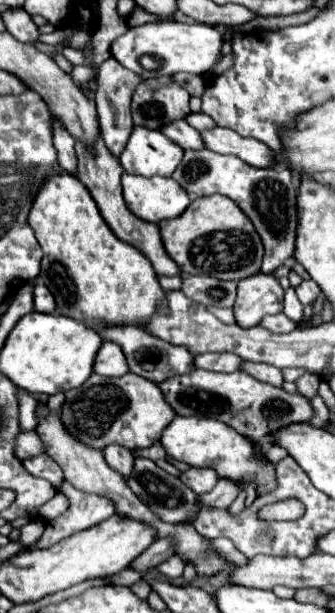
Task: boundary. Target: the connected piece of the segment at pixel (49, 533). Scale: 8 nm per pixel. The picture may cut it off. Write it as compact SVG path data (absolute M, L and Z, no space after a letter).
M63 480L63 484L57 488L57 492L69 500L69 508L45 526L45 534L41 536L37 548L49 548L55 542L63 540L75 532L87 530L87 528L99 524L101 520L107 520L107 516L111 516L111 512L115 512L115 504L109 498L79 492L67 480Z

